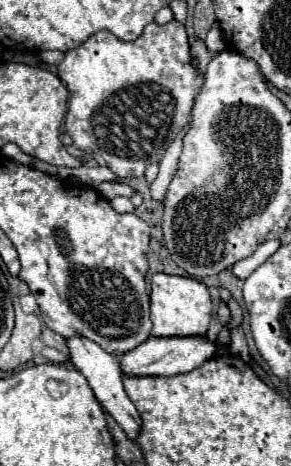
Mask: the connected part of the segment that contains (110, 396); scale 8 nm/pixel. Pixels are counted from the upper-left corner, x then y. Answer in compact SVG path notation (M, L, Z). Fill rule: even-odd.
M81 337L67 339L67 345L71 349L71 359L69 361L85 375L85 379L87 379L89 387L93 389L95 397L99 399L99 403L113 415L113 419L123 427L123 431L127 433L129 439L137 439L139 427L141 427L141 417L139 417L135 405L129 401L127 393L123 389L123 375L119 375L121 369L119 369L117 359L111 353L103 351L97 343L93 343L93 341L85 339L85 337L83 339Z

